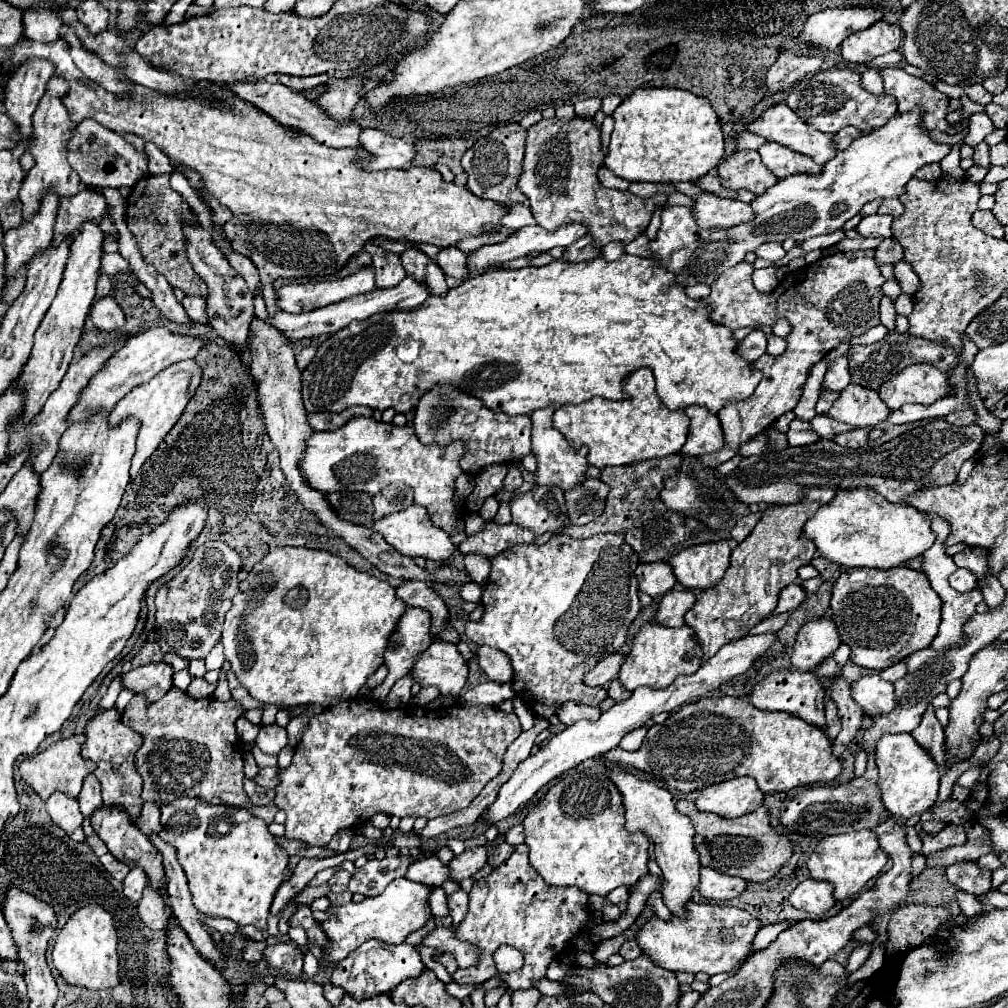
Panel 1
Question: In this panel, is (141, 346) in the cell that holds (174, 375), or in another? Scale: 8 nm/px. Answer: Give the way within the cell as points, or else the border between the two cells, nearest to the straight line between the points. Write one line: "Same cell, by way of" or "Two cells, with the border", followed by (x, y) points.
Two cells, with the border (131, 390), (143, 385), (145, 382), (150, 382), (151, 378), (154, 378), (161, 370), (166, 370), (175, 362), (195, 359)

